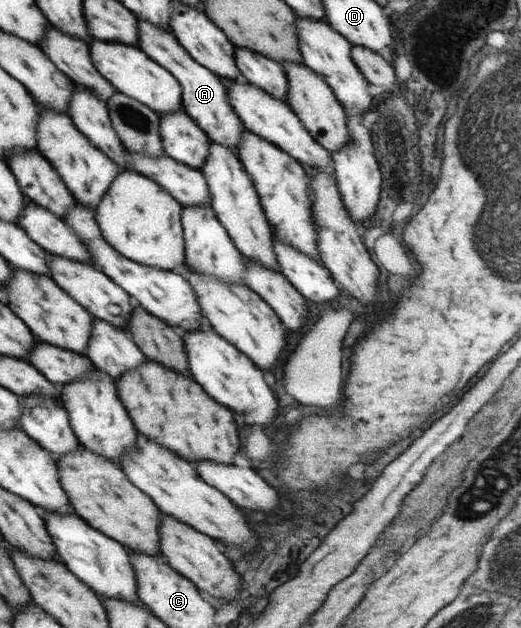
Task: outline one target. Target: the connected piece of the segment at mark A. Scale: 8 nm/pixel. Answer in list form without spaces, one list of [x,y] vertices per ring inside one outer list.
[[[137,21],[139,29],[138,47],[154,61],[164,66],[180,82],[182,86],[183,109],[196,125],[203,129],[212,142],[224,144],[237,156],[237,147],[245,129],[243,121],[236,115],[233,107],[228,103],[227,89],[224,82],[207,67],[200,65],[184,49],[172,32],[162,29],[153,23]]]

